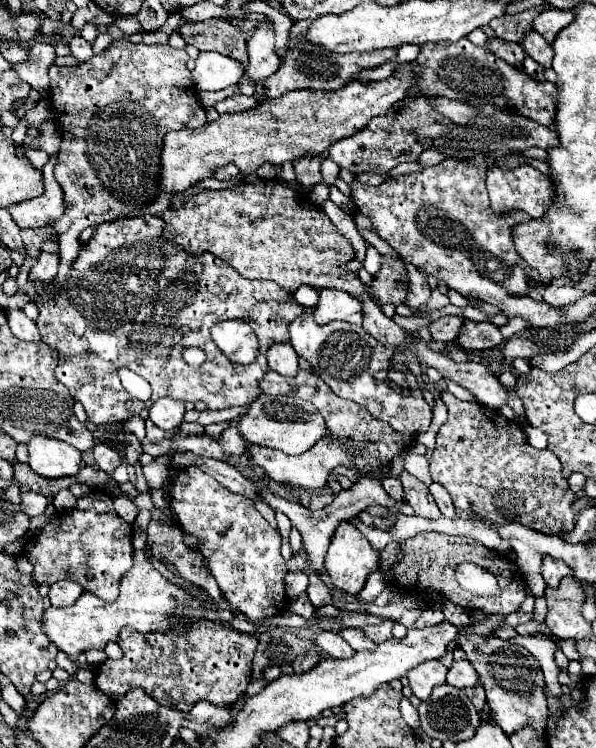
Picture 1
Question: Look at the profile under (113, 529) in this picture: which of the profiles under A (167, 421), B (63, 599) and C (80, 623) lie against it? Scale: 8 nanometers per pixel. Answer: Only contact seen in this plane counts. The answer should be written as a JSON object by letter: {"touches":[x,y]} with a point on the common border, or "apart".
{"A":"apart","B":{"touches":[71,580]},"C":{"touches":[119,584]}}

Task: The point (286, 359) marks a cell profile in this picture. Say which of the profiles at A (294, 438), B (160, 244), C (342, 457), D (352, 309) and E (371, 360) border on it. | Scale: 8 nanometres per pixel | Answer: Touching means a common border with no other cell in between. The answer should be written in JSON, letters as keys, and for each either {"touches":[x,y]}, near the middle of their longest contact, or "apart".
{"A":"apart","B":{"touches":[269,347]},"C":{"touches":[283,373]},"D":"apart","E":{"touches":[294,349]}}

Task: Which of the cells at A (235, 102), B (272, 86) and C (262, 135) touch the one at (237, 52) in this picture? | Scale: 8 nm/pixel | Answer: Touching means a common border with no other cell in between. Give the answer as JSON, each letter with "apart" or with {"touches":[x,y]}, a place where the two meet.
{"A":"apart","B":"apart","C":"apart"}

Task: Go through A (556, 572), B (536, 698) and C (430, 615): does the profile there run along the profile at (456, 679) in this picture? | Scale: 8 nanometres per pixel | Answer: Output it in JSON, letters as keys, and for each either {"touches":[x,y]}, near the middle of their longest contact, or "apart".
{"A":"apart","B":{"touches":[470,663]},"C":"apart"}

